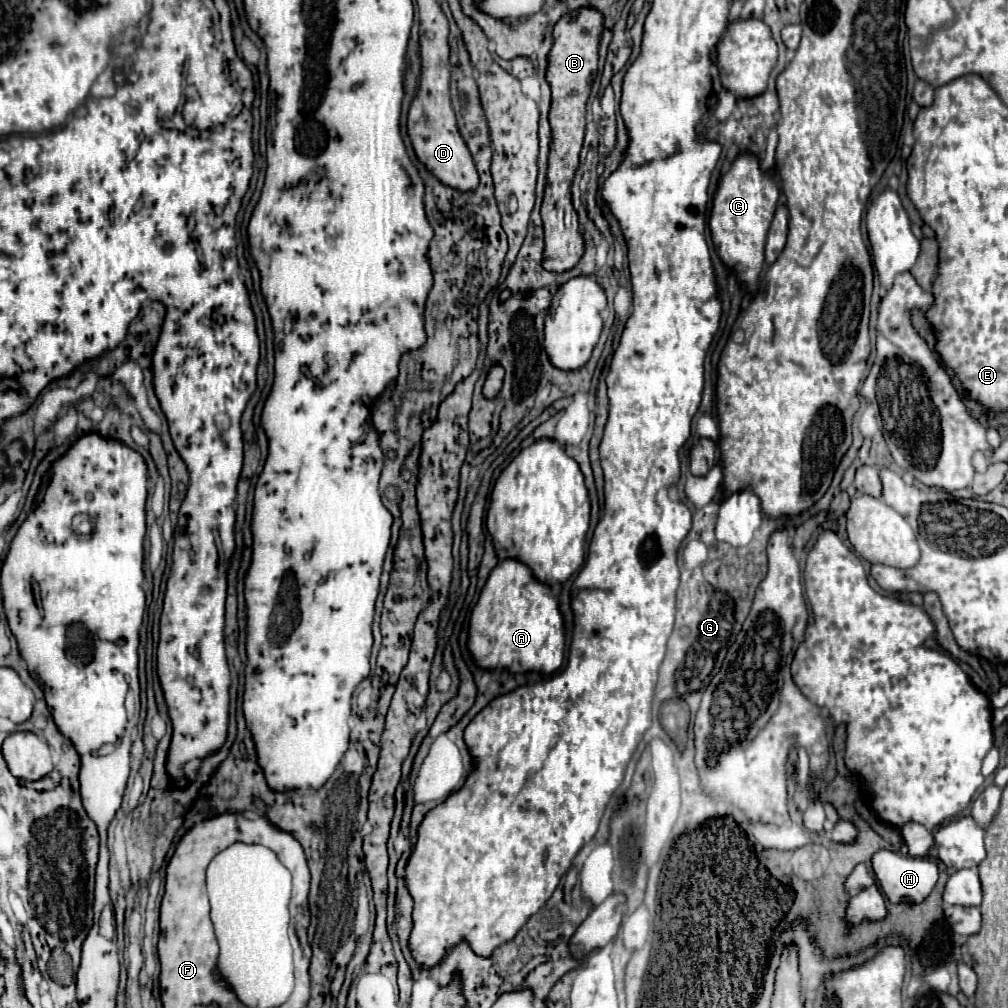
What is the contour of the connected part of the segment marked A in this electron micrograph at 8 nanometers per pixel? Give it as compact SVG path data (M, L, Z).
M500 560L470 614L468 650L482 670L504 668L512 674L552 674L564 656L564 620L550 586L534 580L520 560Z

